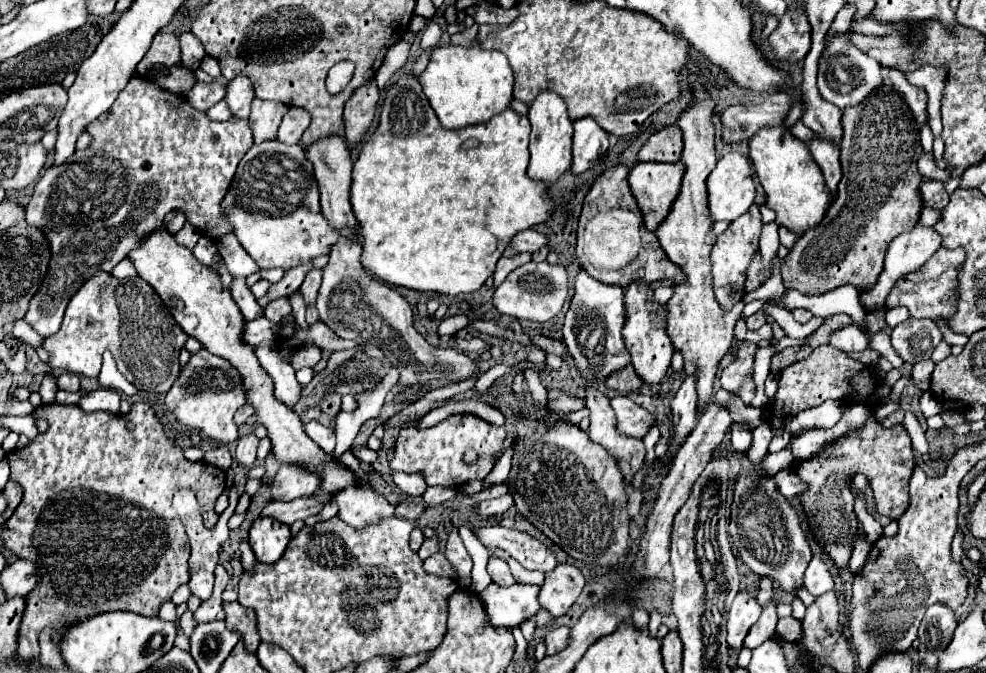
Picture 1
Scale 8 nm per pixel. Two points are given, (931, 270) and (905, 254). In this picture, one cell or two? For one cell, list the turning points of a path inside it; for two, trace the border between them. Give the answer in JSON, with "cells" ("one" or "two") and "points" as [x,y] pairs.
{"cells":"two","points":[[885,308],[886,297],[892,290],[892,287],[898,282],[898,279],[904,278],[904,275],[908,275],[908,273],[918,271],[942,246]]}

